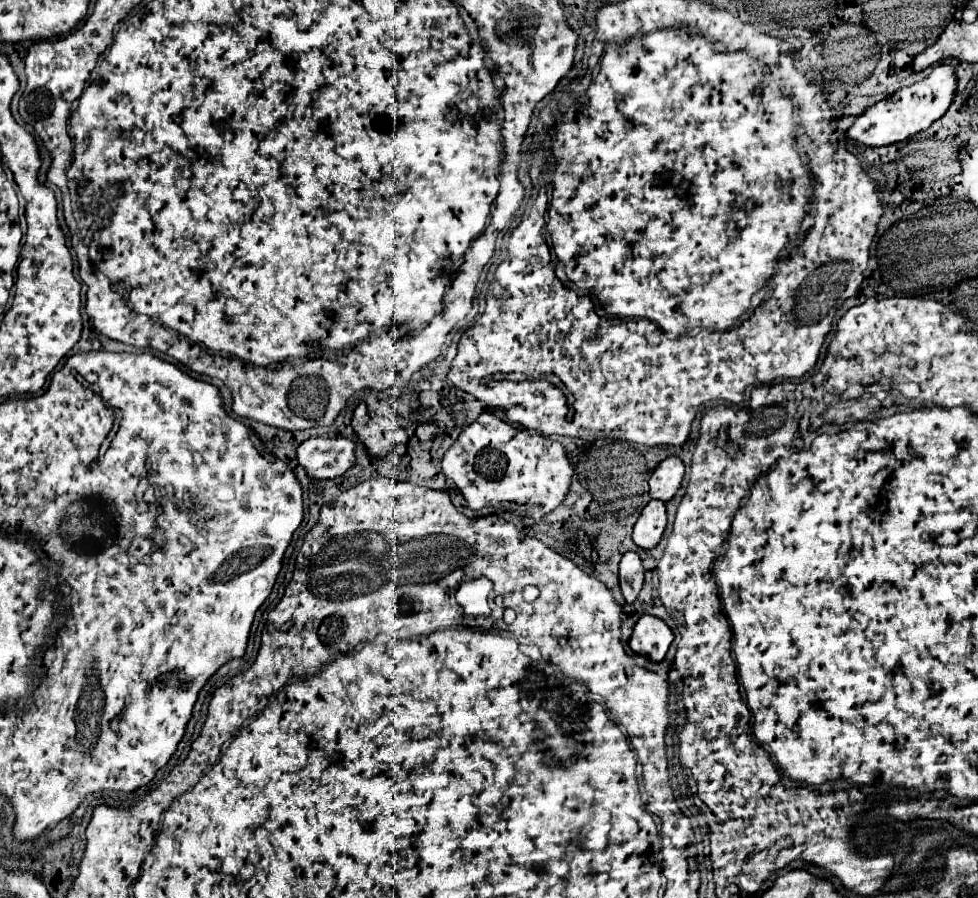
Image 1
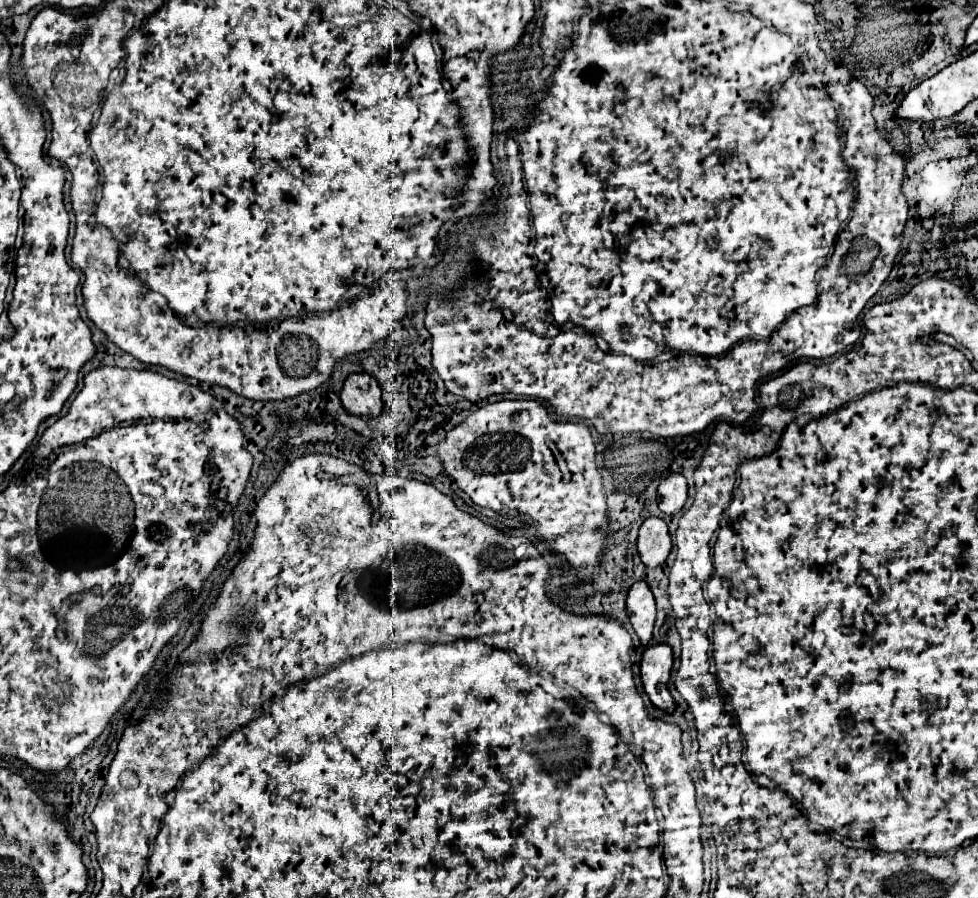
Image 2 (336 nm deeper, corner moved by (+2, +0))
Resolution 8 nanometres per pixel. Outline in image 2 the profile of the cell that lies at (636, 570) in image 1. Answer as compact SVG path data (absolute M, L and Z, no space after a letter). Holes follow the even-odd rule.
M637 581L629 587L627 593L627 613L631 619L631 625L641 639L643 645L651 641L653 635L653 623L655 623L655 599L645 581Z

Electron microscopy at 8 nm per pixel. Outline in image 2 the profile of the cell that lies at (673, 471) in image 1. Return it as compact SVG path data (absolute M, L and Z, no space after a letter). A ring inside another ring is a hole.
M671 473L667 475L661 485L659 485L659 509L667 515L673 515L681 511L681 507L687 501L687 481L681 473Z

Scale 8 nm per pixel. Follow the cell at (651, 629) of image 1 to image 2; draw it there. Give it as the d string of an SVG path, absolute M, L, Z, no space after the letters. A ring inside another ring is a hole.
M667 643L647 645L641 655L641 681L651 703L663 711L673 711L675 701L667 689L673 653Z

